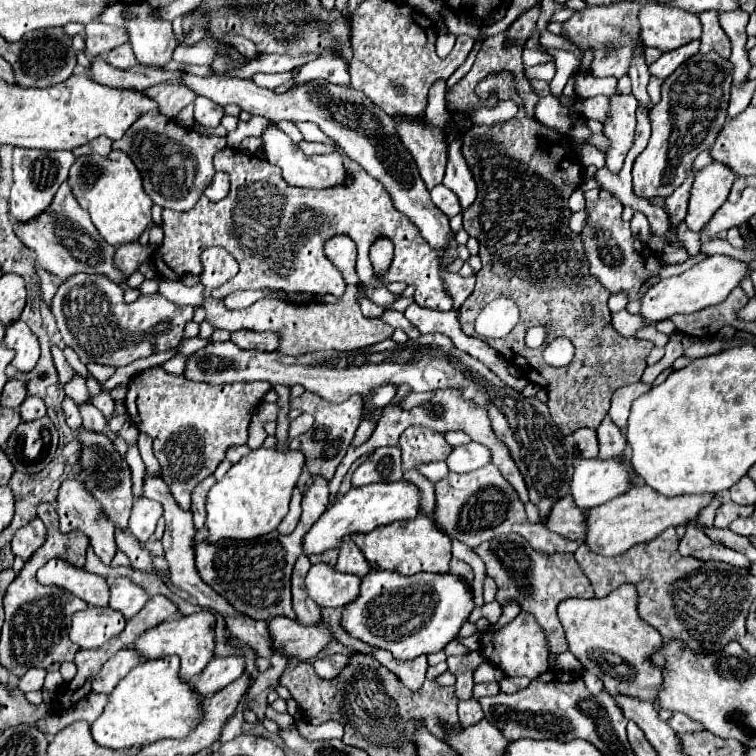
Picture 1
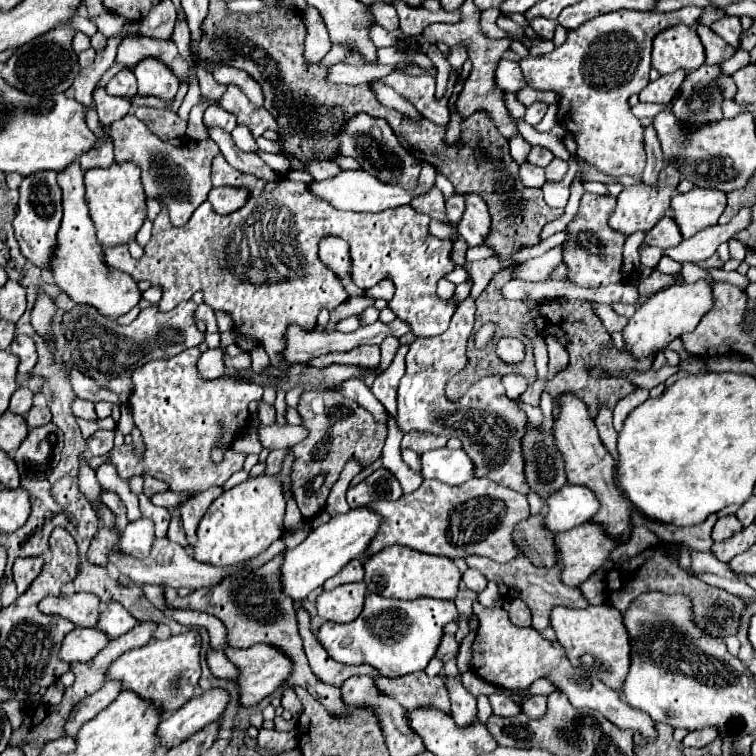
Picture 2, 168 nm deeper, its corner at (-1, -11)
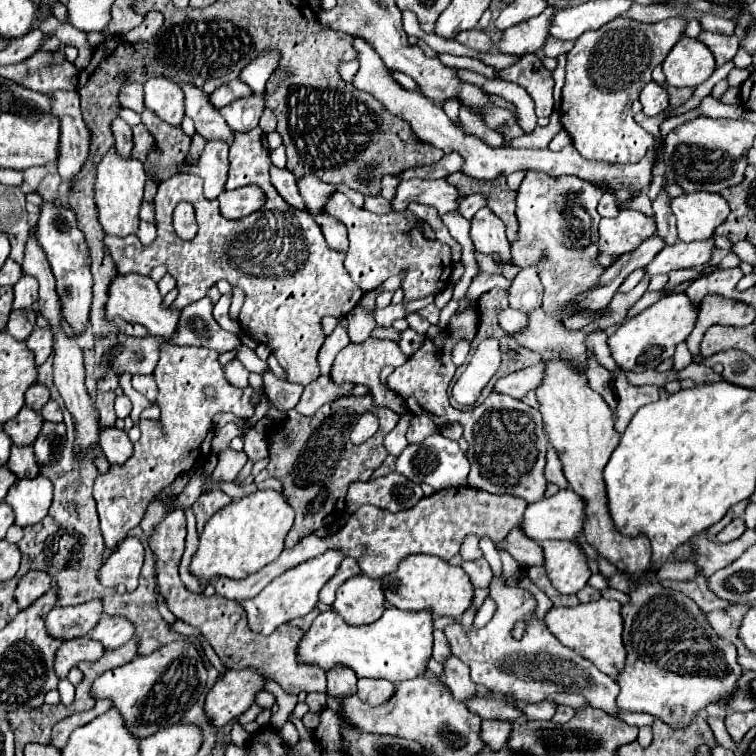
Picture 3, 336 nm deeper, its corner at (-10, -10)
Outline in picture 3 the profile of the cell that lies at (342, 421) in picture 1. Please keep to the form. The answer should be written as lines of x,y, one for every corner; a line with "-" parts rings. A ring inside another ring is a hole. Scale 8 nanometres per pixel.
349,395
337,401
325,403
311,417
299,415
295,409
289,413
289,423
285,425
285,435
291,437
291,443
283,443
283,433
273,429
269,433
269,465
255,477
255,483
277,477
283,481
283,495
295,509
295,523
285,537
285,547
299,543
299,539
311,535
319,527
331,527
345,511
345,495
353,481
367,481
373,471
385,461
387,449
383,437
399,423
399,413
377,407
371,395
-
363,413
373,413
379,419
377,433
361,445
349,441
351,427
359,421

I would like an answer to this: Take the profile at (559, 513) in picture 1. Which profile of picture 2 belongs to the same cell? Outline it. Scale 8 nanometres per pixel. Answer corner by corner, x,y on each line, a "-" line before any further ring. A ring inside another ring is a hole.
542,514
522,520
514,528
514,544
520,552
530,558
534,566
552,568
556,564
556,546
554,534
542,528

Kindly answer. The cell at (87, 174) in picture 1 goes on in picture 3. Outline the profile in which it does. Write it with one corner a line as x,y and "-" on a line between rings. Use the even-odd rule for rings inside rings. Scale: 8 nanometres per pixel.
109,149
107,155
97,165
97,183
95,183
95,203
99,209
99,223
105,233
125,237
139,231
139,209
143,203
143,187
147,175
143,163
137,159
123,159

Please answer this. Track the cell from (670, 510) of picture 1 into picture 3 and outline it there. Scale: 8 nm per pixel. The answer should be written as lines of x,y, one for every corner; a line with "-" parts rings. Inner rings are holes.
577,539
541,543
545,551
545,571
557,591
563,595
577,593
591,577
587,555

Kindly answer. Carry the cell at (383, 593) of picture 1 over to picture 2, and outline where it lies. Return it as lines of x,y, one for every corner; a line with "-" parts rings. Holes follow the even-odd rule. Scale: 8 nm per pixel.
376,594
366,596
362,614
348,624
324,622
316,632
318,642
324,650
342,664
360,666
368,664
386,678
398,678
410,672
424,670
434,652
438,650
442,628
456,620
458,610
454,602
434,600
434,598
416,598
416,600
394,600
382,598

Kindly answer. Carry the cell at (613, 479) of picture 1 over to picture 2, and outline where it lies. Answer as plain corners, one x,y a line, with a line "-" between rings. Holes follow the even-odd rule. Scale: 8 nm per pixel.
566,484
548,496
542,526
546,526
546,530
552,534
566,532
578,524
588,522
598,512
598,508
600,504
592,490

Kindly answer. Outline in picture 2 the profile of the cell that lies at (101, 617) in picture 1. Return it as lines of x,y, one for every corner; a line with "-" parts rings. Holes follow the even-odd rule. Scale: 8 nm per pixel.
74,628
62,640
62,648
58,652
62,662
90,662
104,646
108,644
106,634
96,628

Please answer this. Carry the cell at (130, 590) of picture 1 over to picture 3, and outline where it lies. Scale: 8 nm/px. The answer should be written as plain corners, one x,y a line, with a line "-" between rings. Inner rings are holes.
105,615
97,627
91,631
91,637
101,641
107,649
115,649
115,647
121,647
123,643
127,643
131,637
135,635
135,625
121,617
121,615

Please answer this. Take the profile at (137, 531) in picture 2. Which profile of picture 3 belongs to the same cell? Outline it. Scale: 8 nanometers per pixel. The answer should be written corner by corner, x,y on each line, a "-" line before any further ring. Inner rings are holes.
137,537
123,539
123,543
117,545
111,557
103,563
99,571
99,581
105,587
125,585
127,591
133,591
137,587
139,571
143,567
143,557
145,549

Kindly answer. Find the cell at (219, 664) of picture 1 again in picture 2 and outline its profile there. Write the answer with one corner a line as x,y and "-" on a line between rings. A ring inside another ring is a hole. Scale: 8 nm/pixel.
214,688
204,692
202,696
186,702
178,712
174,712
168,720
162,720
158,726
158,742
162,748
170,750
178,746
182,740
188,740
206,724
214,722
226,708
230,696
226,690

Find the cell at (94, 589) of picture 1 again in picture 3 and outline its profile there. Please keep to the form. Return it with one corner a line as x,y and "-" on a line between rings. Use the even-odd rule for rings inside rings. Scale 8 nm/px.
91,599
73,607
53,607
45,619
47,631
59,639
75,639
87,635
101,619
103,603
99,599

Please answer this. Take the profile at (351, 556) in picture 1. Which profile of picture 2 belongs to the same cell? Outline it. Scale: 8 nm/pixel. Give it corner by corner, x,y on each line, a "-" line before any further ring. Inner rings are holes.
358,558
350,560
336,576
332,576
330,580
324,582
324,590
334,590
336,586
340,584
348,584
348,582
362,582
364,580
364,568
362,568
362,562

